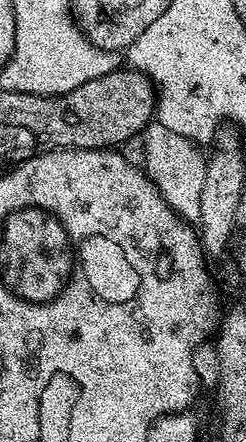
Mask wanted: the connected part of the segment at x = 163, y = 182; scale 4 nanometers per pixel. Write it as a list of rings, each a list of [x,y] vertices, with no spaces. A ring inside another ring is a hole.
[[[152,121],[142,133],[144,139],[144,171],[153,181],[166,204],[184,221],[197,222],[200,215],[200,196],[206,178],[206,157],[196,143],[166,129],[157,121]]]

